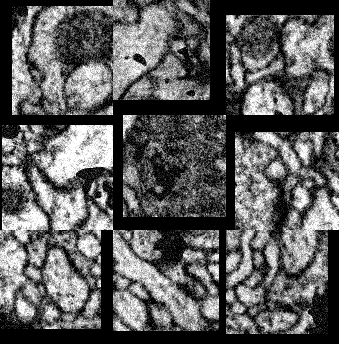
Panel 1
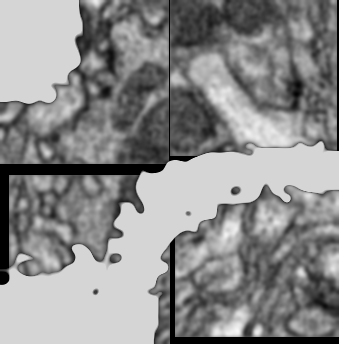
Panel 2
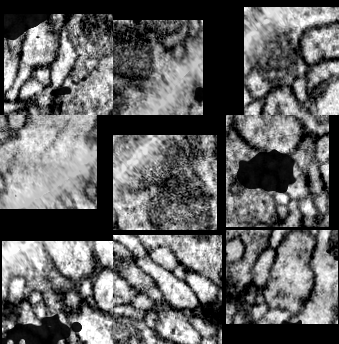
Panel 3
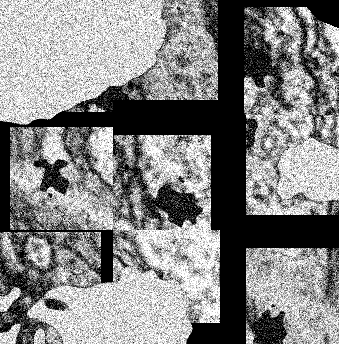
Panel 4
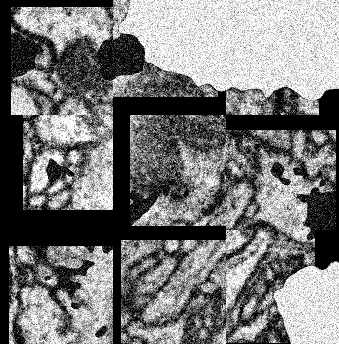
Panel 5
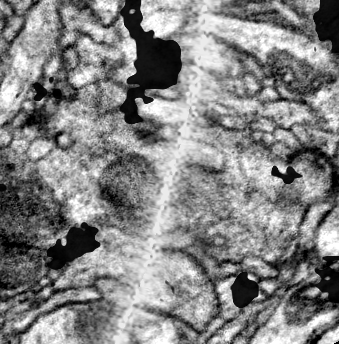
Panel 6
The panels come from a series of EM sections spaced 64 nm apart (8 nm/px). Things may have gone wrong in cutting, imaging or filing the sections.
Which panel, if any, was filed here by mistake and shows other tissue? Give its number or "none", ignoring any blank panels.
4

